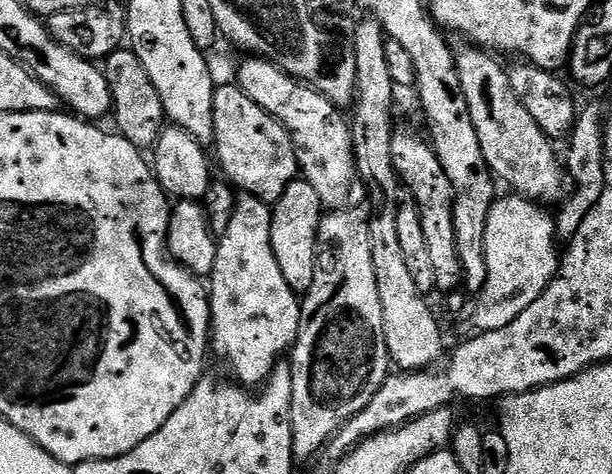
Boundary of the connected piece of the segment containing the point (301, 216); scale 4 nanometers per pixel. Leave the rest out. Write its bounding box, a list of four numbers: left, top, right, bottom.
[272,178,324,296]

